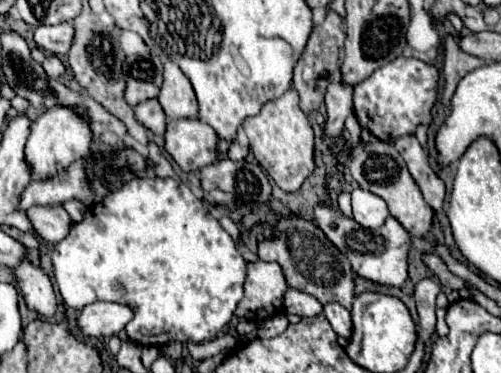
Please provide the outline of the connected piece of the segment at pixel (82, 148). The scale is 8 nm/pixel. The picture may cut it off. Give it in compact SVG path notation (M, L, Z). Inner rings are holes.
M55 106L53 110L45 110L31 126L31 134L25 148L25 158L31 164L31 170L39 178L49 178L59 170L65 170L71 162L87 156L91 152L93 132L89 128L89 118L79 116L69 106Z

